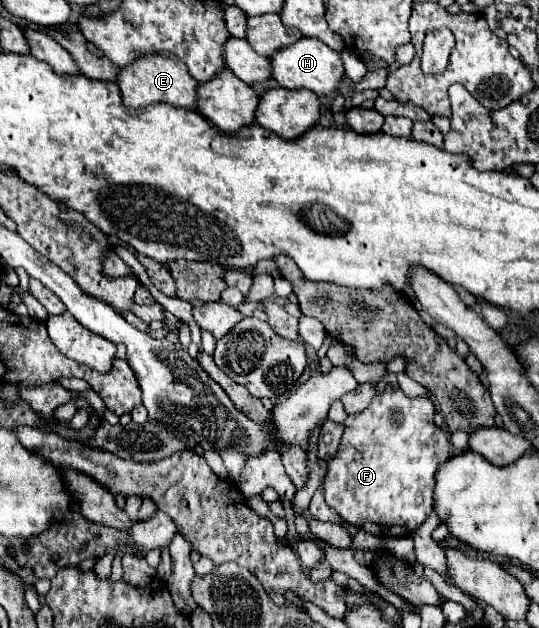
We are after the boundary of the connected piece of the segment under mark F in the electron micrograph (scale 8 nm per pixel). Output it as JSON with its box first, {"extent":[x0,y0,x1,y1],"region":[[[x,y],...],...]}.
{"extent":[323,385,449,537],"region":[[[391,385],[387,387],[387,391],[381,395],[375,395],[373,397],[373,403],[361,411],[361,413],[355,413],[355,415],[349,415],[345,419],[345,433],[341,437],[341,445],[339,445],[339,451],[335,455],[335,459],[331,459],[329,463],[329,471],[325,475],[325,481],[323,481],[323,493],[325,493],[325,501],[329,507],[333,507],[349,525],[355,525],[355,527],[361,527],[365,529],[367,533],[373,533],[373,535],[381,535],[383,537],[403,537],[403,535],[409,535],[413,533],[427,517],[429,513],[433,511],[433,489],[435,489],[435,473],[437,469],[441,467],[441,463],[445,463],[449,459],[449,437],[445,431],[437,429],[435,423],[433,423],[433,415],[435,415],[435,405],[427,399],[409,399],[403,395],[401,389],[393,389]]]}

